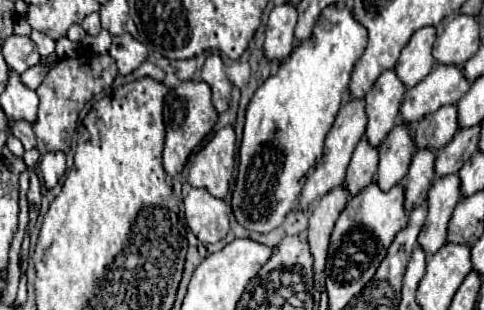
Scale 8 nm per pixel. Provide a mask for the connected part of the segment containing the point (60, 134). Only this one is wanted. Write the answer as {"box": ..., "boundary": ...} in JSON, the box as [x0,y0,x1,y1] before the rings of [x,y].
{"box":[32,52,118,154],"boundary":[[[82,52],[76,58],[60,58],[56,62],[56,66],[46,74],[46,78],[36,90],[40,98],[40,106],[38,106],[38,122],[34,122],[32,128],[38,138],[40,154],[46,154],[52,150],[60,150],[60,152],[70,150],[70,142],[76,132],[80,110],[88,100],[92,100],[94,94],[112,86],[112,80],[116,76],[118,76],[118,68],[114,60],[108,56],[108,52],[98,56],[90,56]]]}

